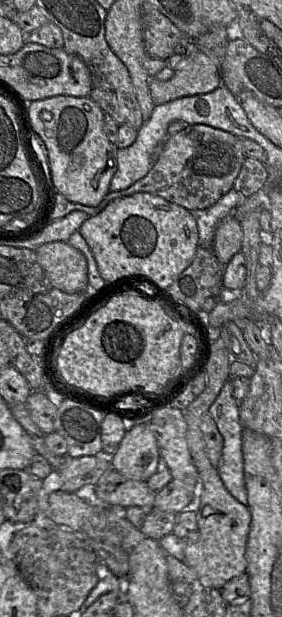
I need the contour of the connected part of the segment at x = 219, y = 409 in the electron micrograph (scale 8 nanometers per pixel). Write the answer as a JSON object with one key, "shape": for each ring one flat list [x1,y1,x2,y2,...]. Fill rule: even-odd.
{"shape":[[228,380,209,409,223,437,222,455,217,472,227,491,241,504,248,507,242,454,240,403,233,397,233,384]]}

